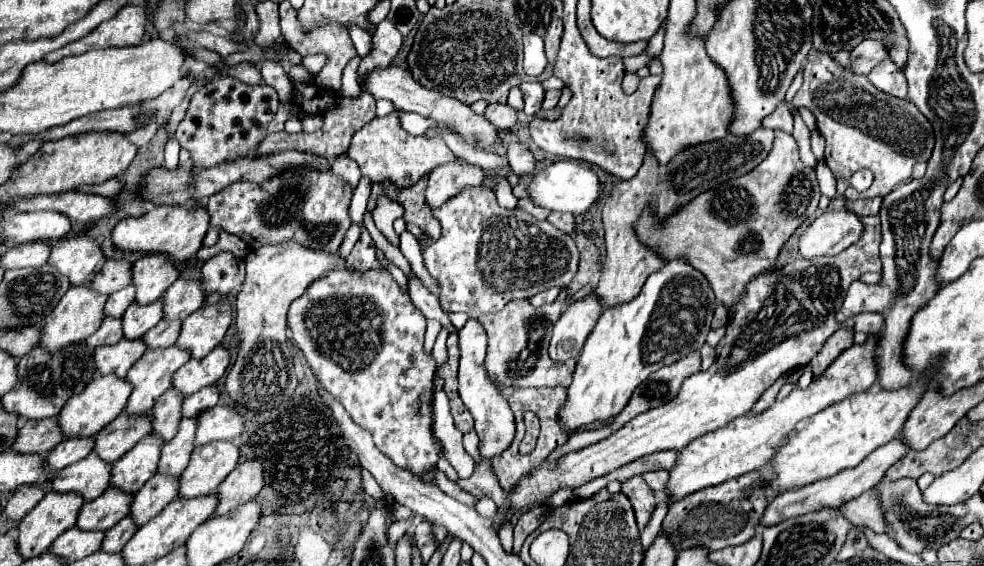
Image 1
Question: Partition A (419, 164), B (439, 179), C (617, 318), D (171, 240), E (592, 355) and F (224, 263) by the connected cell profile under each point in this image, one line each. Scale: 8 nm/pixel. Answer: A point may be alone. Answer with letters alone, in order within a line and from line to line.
A
B
C E
D
F

